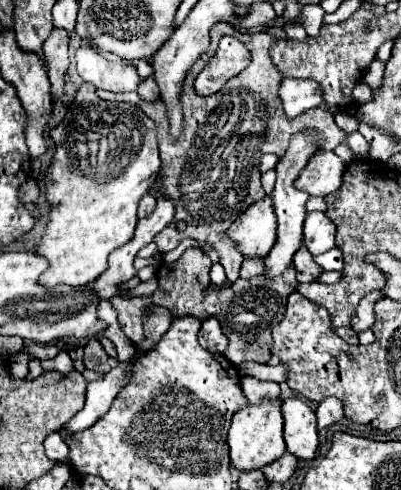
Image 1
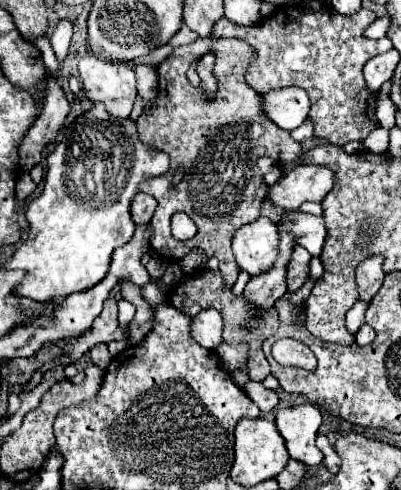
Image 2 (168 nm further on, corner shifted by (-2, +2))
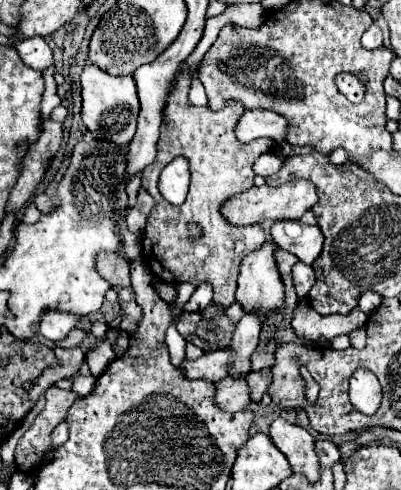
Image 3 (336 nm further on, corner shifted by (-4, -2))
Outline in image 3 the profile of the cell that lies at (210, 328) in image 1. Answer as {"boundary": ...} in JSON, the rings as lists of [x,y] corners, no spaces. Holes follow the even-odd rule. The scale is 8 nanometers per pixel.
{"boundary":[[[182,313],[180,321],[176,323],[176,329],[182,337],[194,337],[198,325],[204,321],[202,313]]]}

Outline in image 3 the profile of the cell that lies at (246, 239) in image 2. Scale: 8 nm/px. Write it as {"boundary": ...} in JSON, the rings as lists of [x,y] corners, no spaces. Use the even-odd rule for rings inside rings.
{"boundary":[[[266,241],[242,259],[238,275],[236,301],[246,311],[258,311],[262,321],[270,311],[284,307],[284,285],[276,271],[274,253],[274,241]]]}

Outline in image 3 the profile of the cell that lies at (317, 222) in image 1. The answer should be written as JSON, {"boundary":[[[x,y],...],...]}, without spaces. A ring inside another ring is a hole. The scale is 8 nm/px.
{"boundary":[[[276,221],[270,231],[280,249],[294,253],[306,265],[312,265],[322,251],[324,235],[318,225],[306,225],[302,221]]]}

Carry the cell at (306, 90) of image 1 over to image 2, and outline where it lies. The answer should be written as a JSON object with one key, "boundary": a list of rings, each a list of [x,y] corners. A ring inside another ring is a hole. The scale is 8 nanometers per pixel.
{"boundary":[[[286,87],[262,95],[262,113],[280,129],[300,127],[310,111],[310,99],[300,87]]]}

